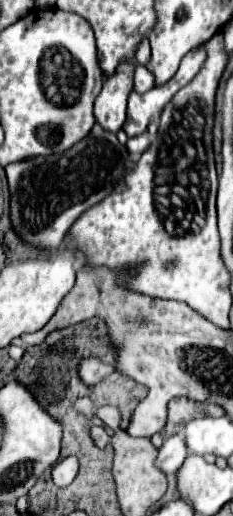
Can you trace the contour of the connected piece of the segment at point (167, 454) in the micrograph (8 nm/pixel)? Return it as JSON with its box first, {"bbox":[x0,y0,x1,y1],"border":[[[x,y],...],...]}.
{"bbox":[157,435,187,475],"border":[[[173,435],[169,437],[161,447],[159,447],[159,453],[157,453],[157,467],[161,471],[165,471],[167,475],[175,473],[183,461],[187,457],[187,449],[185,449],[185,441],[181,435]]]}

